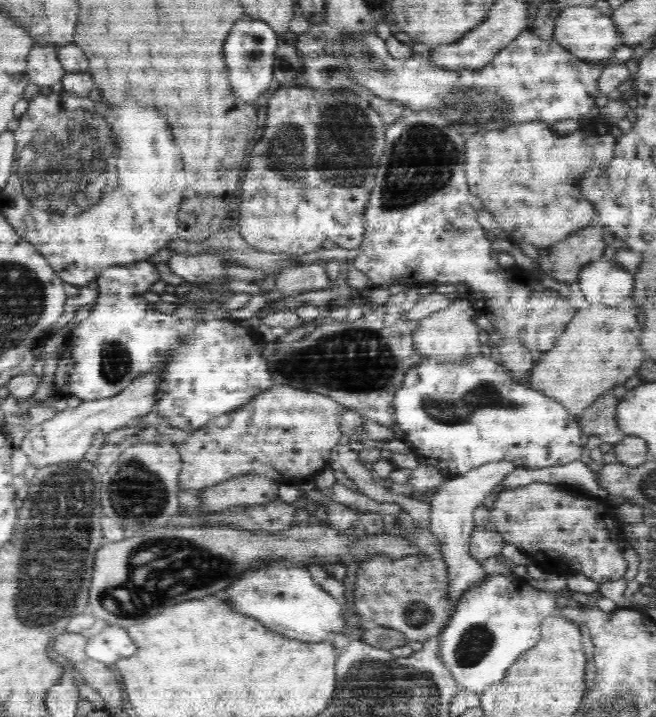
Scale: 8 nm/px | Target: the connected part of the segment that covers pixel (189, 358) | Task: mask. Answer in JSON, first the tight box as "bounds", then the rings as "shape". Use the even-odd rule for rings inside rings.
{"bounds":[54,261,277,430],"shape":[[[138,261],[128,266],[120,265],[105,268],[97,278],[99,295],[93,303],[88,317],[81,320],[74,332],[70,334],[68,346],[58,357],[58,368],[54,375],[54,386],[57,394],[64,392],[66,396],[78,400],[90,401],[108,399],[125,392],[137,379],[154,370],[158,370],[158,412],[174,428],[196,430],[205,426],[212,418],[223,415],[236,408],[246,407],[248,402],[270,390],[277,384],[270,371],[270,363],[260,358],[260,333],[244,330],[238,324],[230,324],[228,319],[208,317],[208,320],[186,320],[166,316],[158,318],[158,310],[152,304],[146,304],[140,294],[144,294],[152,282],[158,282],[158,270],[154,263]]]}

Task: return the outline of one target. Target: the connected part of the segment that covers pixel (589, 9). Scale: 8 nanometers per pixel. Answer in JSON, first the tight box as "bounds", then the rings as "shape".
{"bounds":[553,4,623,62],"shape":[[[580,4],[576,6],[567,6],[556,18],[555,29],[553,32],[553,42],[562,46],[572,56],[582,61],[600,62],[612,58],[615,50],[623,45],[622,36],[618,31],[612,17],[601,13],[595,5]]]}

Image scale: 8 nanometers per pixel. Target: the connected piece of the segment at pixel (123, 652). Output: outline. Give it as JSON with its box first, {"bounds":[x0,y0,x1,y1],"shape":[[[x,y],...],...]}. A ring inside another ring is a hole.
{"bounds":[86,624,138,666],"shape":[[[110,624],[90,637],[86,646],[88,658],[106,666],[115,664],[121,658],[132,656],[136,650],[138,650],[137,644],[127,629]]]}

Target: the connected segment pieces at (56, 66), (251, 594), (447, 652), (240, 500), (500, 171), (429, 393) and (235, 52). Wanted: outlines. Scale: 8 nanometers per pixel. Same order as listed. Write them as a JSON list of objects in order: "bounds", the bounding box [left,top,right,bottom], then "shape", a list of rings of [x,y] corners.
[{"bounds":[28,48,67,87],"shape":[[[32,48],[28,54],[28,77],[40,87],[52,87],[67,73],[56,54],[58,48]]]},{"bounds":[224,560,343,640],"shape":[[[283,560],[270,562],[260,570],[244,574],[232,586],[234,588],[226,587],[224,596],[232,596],[244,612],[260,616],[264,624],[272,624],[272,628],[280,628],[280,632],[288,632],[288,636],[300,636],[299,640],[320,640],[320,636],[340,636],[343,633],[342,603],[316,584],[308,570],[291,566]]]},{"bounds":[444,575,559,694],"shape":[[[504,575],[488,576],[486,582],[470,588],[458,600],[454,614],[444,628],[444,660],[448,660],[448,669],[458,681],[458,690],[481,694],[487,687],[500,682],[506,670],[518,660],[518,656],[536,646],[536,642],[540,640],[542,621],[555,614],[559,599],[559,594],[552,588],[549,591],[540,590],[525,580]]]},{"bounds":[206,474,279,509],"shape":[[[242,474],[224,482],[208,487],[206,507],[208,509],[225,509],[230,505],[260,504],[278,496],[279,482],[267,476]]]},{"bounds":[464,122,617,250],"shape":[[[530,122],[506,126],[503,130],[486,131],[476,128],[466,142],[464,175],[471,195],[481,200],[484,208],[506,233],[506,238],[533,244],[541,250],[564,240],[571,232],[580,231],[596,222],[592,203],[580,196],[578,182],[586,169],[608,165],[617,140],[611,132],[596,132],[596,128],[579,128],[567,135],[558,135],[548,123]]]},{"bounds":[392,354,582,476],"shape":[[[480,354],[472,359],[464,359],[460,362],[446,362],[436,359],[424,359],[420,364],[413,366],[405,375],[402,388],[398,388],[394,402],[392,402],[392,413],[394,413],[394,432],[396,438],[404,440],[412,447],[412,453],[420,461],[420,465],[431,466],[439,470],[442,474],[448,476],[463,475],[465,472],[473,468],[488,464],[490,462],[508,461],[516,463],[516,458],[520,458],[521,464],[517,467],[523,466],[526,462],[527,469],[546,468],[558,465],[566,465],[580,460],[582,456],[582,443],[581,443],[581,429],[577,418],[573,418],[568,410],[564,409],[563,404],[559,401],[553,400],[547,394],[540,393],[540,390],[532,389],[530,385],[518,384],[514,382],[514,378],[509,371],[494,355]]]},{"bounds":[224,20,278,103],"shape":[[[238,20],[226,38],[224,56],[230,68],[230,82],[236,96],[248,103],[254,103],[260,94],[273,89],[275,85],[273,64],[278,49],[278,33],[263,20]]]}]

